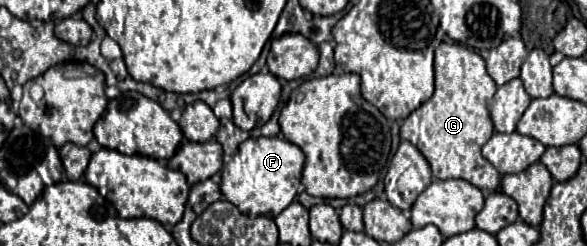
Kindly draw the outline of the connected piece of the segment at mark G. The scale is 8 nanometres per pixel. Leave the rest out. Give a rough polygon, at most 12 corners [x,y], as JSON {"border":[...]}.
{"border":[[440,43],[436,91],[400,137],[434,178],[494,191],[480,153],[496,83],[466,45]]}

